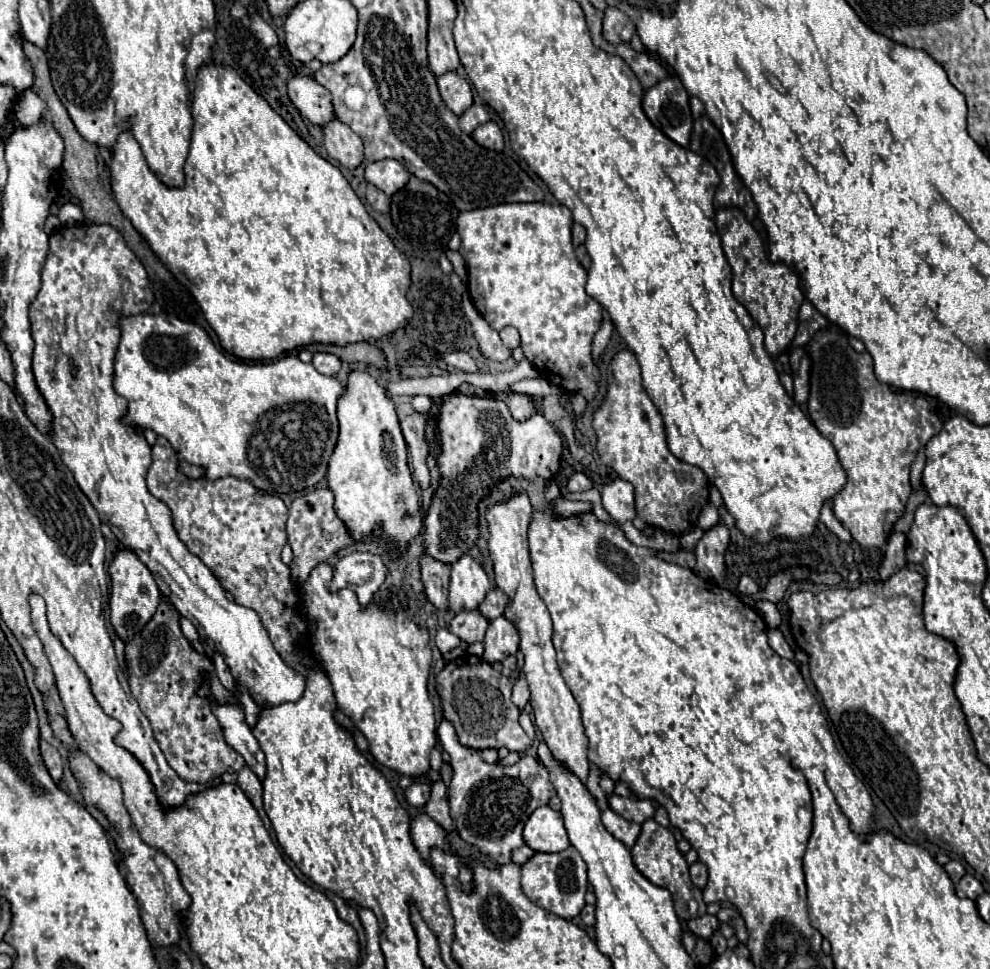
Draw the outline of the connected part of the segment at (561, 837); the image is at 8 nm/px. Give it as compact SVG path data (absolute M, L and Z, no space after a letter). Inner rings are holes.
M547 805L531 813L523 829L523 839L537 853L557 853L569 847L561 813Z

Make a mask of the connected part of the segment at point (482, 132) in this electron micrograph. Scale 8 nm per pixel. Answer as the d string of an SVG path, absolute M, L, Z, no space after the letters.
M493 121L477 127L477 129L471 133L471 137L473 137L479 145L483 145L483 147L487 147L487 149L503 151L503 145L505 145L505 143L503 143L503 133L501 133L499 125L493 123Z

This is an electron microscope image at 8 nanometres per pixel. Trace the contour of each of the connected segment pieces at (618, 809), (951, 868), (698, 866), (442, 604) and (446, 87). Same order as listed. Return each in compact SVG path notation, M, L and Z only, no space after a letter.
M609 795L609 805L615 813L619 813L627 821L643 823L655 815L655 803L653 801L637 801L637 799L625 799L619 795Z
M951 859L945 867L943 867L945 871L947 871L947 875L949 875L949 879L953 881L953 883L957 883L963 875L965 875L965 869L963 869L963 865L959 863L959 861L955 861L955 859Z
M697 861L697 863L693 863L693 865L689 867L689 871L691 871L693 883L695 883L699 889L703 889L705 883L707 883L707 869L705 869L705 865Z
M423 555L421 557L421 579L429 601L439 611L449 611L449 567Z
M445 73L445 75L437 77L437 85L439 85L439 93L441 93L445 105L457 117L461 117L473 105L471 85L457 73Z

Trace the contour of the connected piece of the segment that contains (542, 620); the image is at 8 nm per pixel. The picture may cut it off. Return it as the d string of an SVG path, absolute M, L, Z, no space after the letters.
M525 493L509 499L503 505L495 505L487 511L487 521L489 521L489 553L493 559L493 569L495 569L495 581L501 591L509 597L509 605L505 611L505 617L513 621L519 629L519 649L525 655L525 665L523 673L527 677L529 689L531 689L531 705L533 705L533 715L537 727L543 731L543 739L553 751L555 759L561 759L561 765L567 771L573 771L581 783L587 783L589 775L589 761L587 761L587 739L583 733L581 725L581 713L577 707L577 701L573 699L571 691L567 689L557 661L555 661L555 647L551 641L553 635L553 625L549 611L535 591L533 583L533 569L531 569L531 559L529 559L529 543L527 543L527 529L531 521L531 503Z

